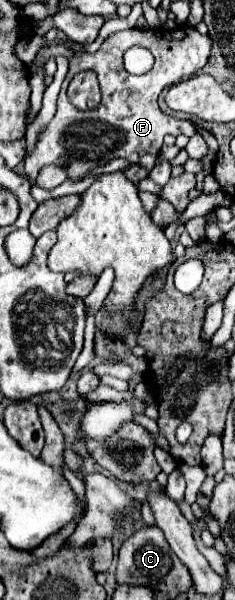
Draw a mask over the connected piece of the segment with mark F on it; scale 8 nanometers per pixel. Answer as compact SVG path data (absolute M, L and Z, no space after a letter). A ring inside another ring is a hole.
M178 26L176 30L122 30L110 34L98 52L94 54L76 54L70 58L70 70L62 84L58 96L58 110L48 128L40 134L34 154L26 158L26 176L30 182L36 180L36 174L42 166L58 164L68 170L68 178L76 180L82 178L86 172L108 164L114 158L126 158L130 164L140 164L148 170L154 166L156 152L162 148L162 138L166 134L178 136L196 134L196 126L190 120L178 120L160 112L158 96L166 86L180 82L186 76L196 74L204 68L212 48L212 39L202 36L192 26ZM132 46L148 48L154 56L154 66L150 72L142 76L134 76L124 68L124 52ZM82 70L94 70L98 74L98 82L102 88L102 102L96 110L76 110L68 96L66 88L74 74Z

